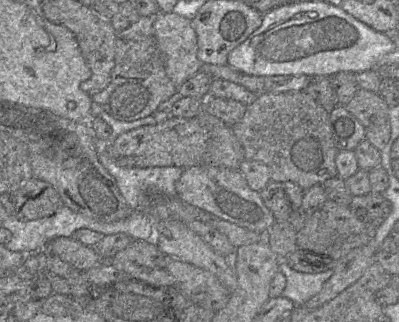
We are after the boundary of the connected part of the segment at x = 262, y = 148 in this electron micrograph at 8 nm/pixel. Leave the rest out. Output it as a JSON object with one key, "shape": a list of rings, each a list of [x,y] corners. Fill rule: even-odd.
{"shape":[[[305,90],[266,92],[246,105],[244,116],[232,130],[241,144],[245,160],[264,163],[270,169],[271,181],[292,181],[306,190],[337,176],[336,155],[329,111]]]}

